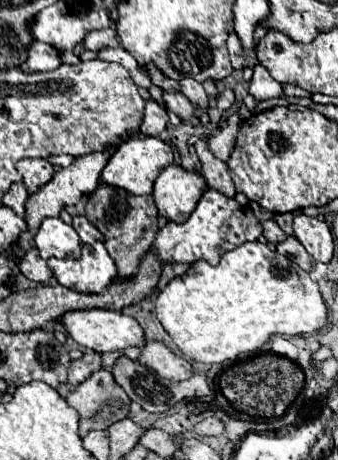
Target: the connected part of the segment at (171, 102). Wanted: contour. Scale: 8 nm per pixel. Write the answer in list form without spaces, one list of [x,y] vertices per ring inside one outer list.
[[[163,91],[163,101],[165,101],[165,109],[177,113],[183,121],[189,121],[195,113],[189,99],[181,91]]]

